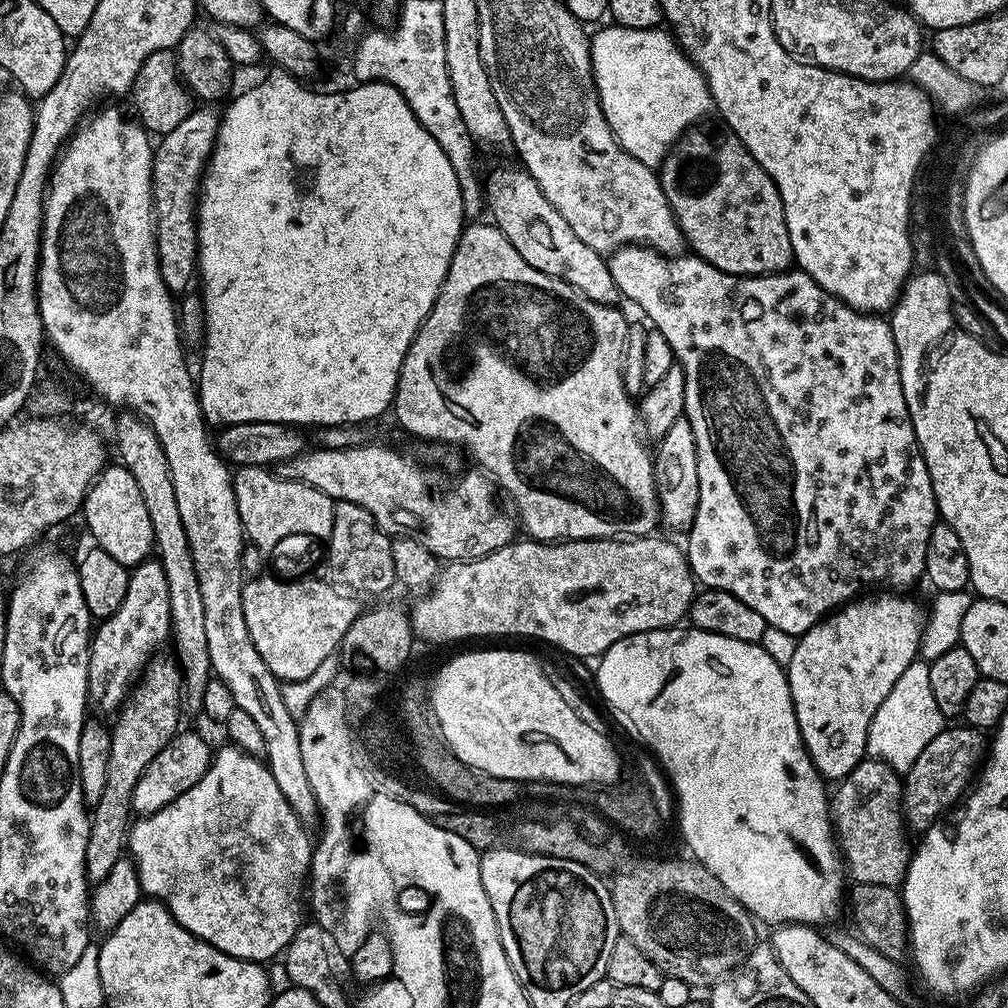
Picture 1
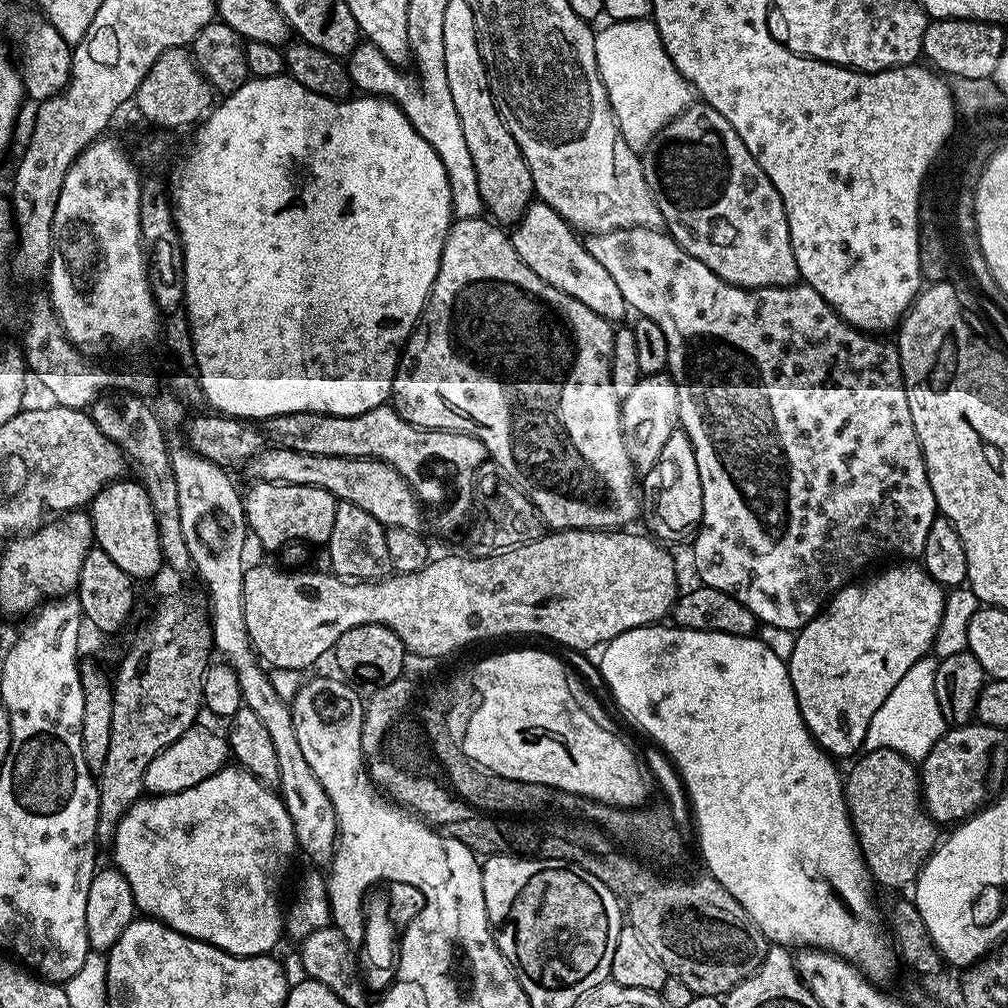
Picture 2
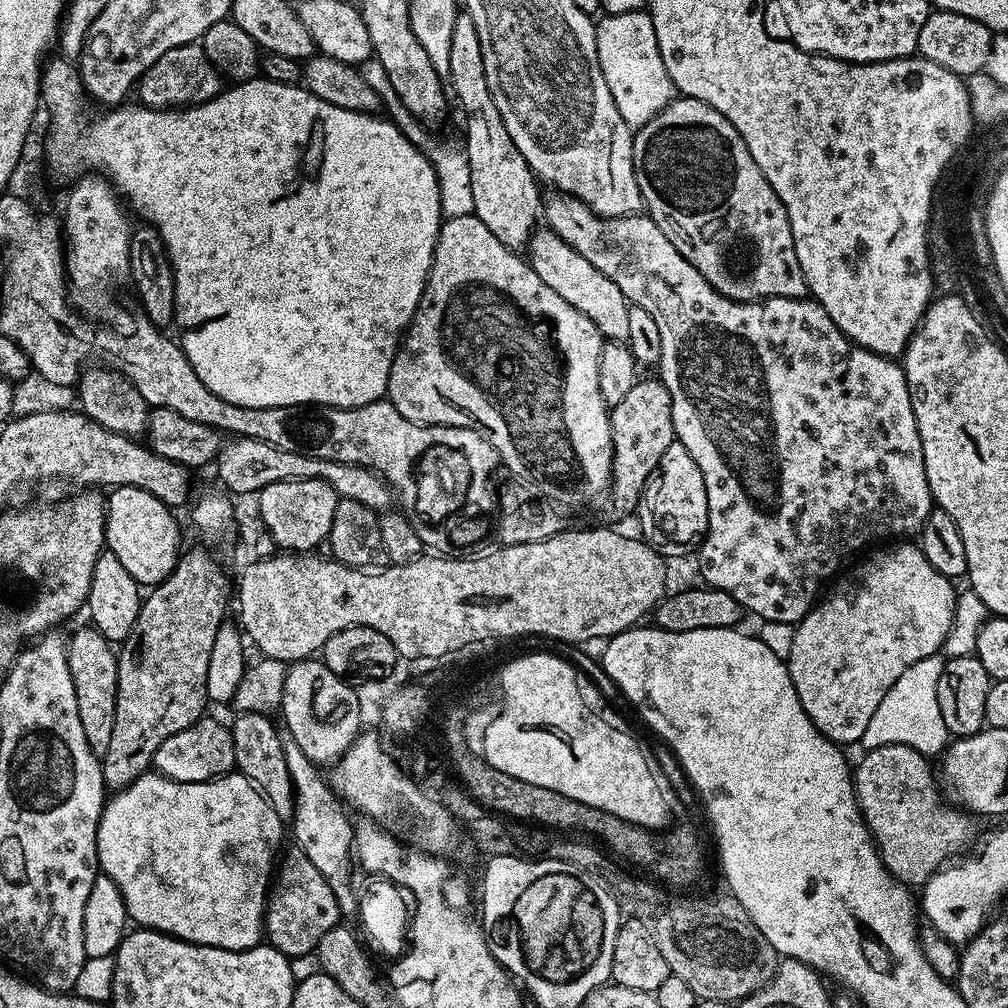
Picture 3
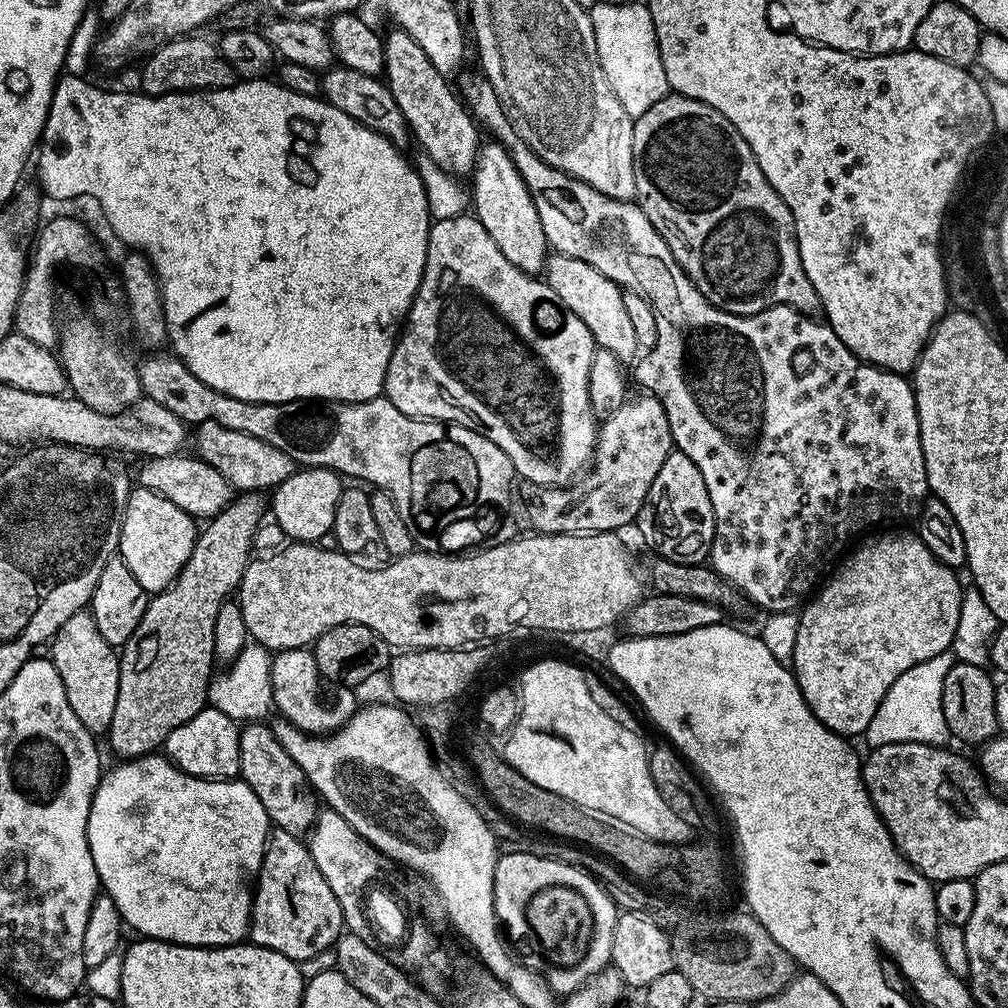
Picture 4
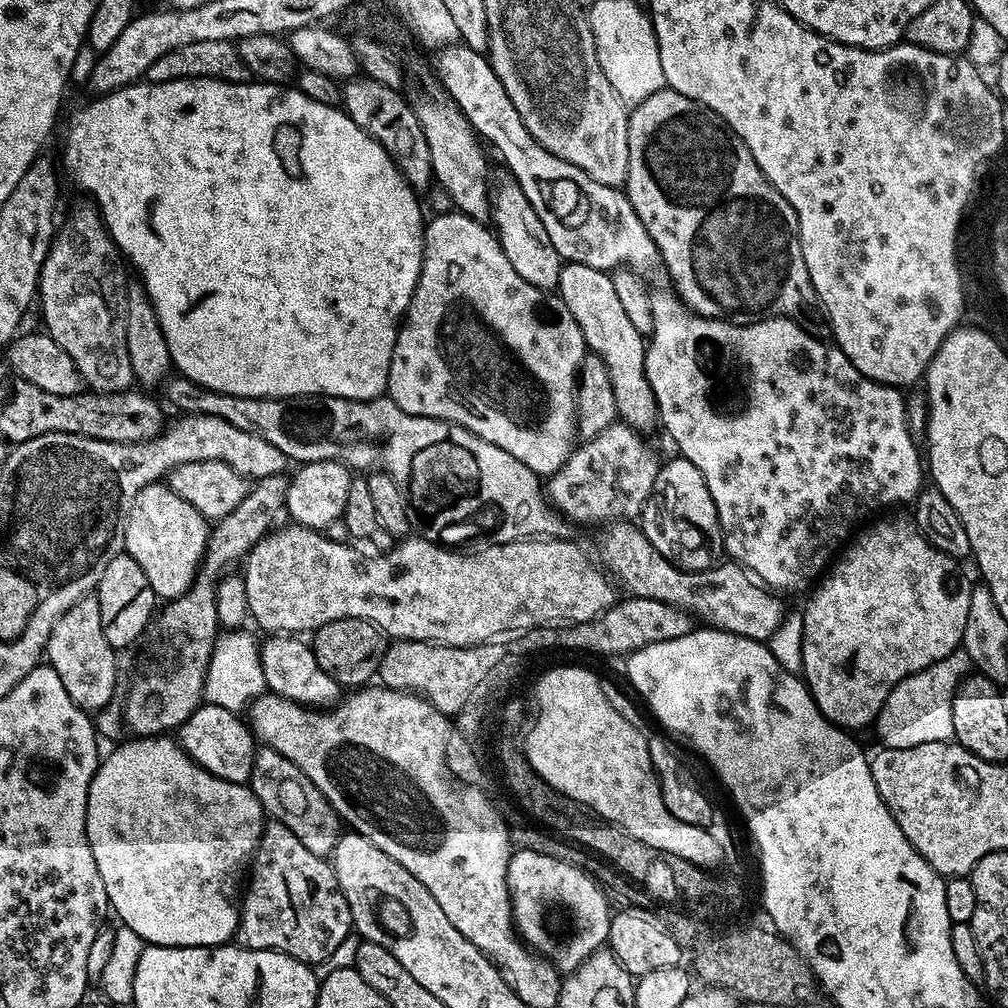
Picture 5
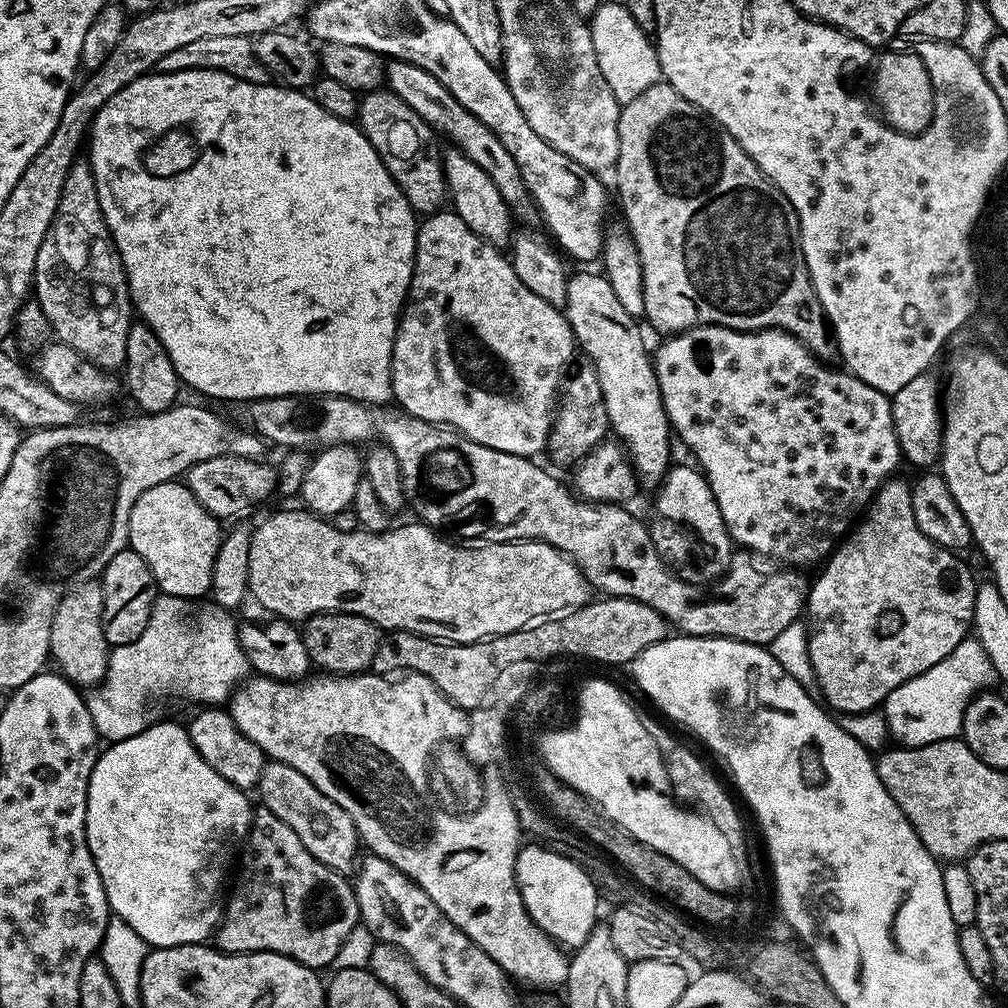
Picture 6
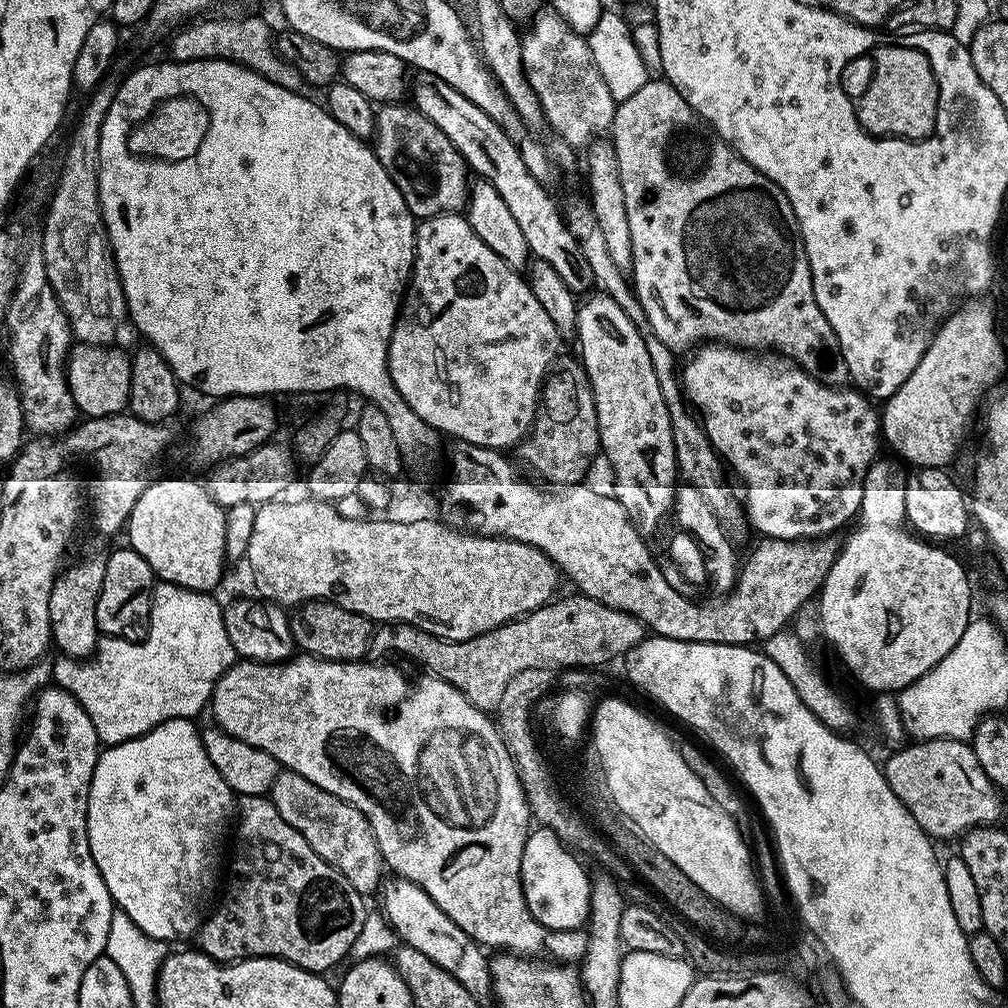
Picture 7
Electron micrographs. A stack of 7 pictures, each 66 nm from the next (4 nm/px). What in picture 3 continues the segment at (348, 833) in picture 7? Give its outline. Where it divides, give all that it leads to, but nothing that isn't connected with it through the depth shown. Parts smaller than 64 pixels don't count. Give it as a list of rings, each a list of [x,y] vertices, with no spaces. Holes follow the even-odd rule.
[[[241,712],[235,718],[237,720],[234,722],[231,721],[230,727],[232,730],[232,741],[234,742],[234,758],[236,759],[236,768],[238,769],[239,775],[244,776],[246,779],[248,779],[248,781],[251,782],[251,784],[253,784],[253,786],[256,787],[257,790],[261,792],[264,797],[266,797],[266,799],[268,800],[268,804],[270,805],[270,807],[272,807],[272,809],[275,810],[275,812],[277,812],[277,814],[279,814],[282,818],[291,817],[294,807],[294,793],[292,790],[292,779],[290,778],[290,770],[286,766],[286,754],[282,750],[281,729],[279,728],[279,732],[279,730],[276,729],[274,725],[272,725],[273,717],[263,712]]]

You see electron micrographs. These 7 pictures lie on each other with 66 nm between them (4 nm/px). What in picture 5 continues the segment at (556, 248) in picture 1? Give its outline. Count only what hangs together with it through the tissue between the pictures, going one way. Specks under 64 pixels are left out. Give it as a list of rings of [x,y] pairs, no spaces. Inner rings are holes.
[[[565,263],[560,269],[558,295],[566,302],[570,314],[574,314],[584,335],[587,351],[606,362],[610,386],[614,386],[617,417],[637,430],[644,430],[647,424],[655,425],[658,420],[656,399],[654,390],[650,390],[644,365],[646,340],[638,330],[634,330],[630,318],[626,318],[626,310],[622,310],[622,301],[614,290],[611,275],[590,266]]]

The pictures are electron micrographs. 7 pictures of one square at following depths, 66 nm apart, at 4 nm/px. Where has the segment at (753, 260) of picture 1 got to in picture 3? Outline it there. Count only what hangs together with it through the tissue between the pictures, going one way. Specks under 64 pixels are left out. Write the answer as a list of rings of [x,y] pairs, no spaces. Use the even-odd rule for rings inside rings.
[[[689,96],[674,98],[661,112],[654,114],[650,122],[635,129],[632,161],[646,215],[674,242],[674,250],[678,250],[718,294],[731,300],[765,300],[775,296],[799,300],[809,295],[802,266],[798,266],[794,234],[782,198],[774,194],[774,186],[770,186],[766,174],[758,170],[758,162],[750,155],[742,134],[705,100]]]

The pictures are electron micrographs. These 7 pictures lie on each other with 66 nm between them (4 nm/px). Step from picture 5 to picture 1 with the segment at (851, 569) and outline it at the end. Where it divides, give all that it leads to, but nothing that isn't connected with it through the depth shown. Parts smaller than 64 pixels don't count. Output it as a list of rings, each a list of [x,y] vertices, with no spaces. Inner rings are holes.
[[[888,590],[881,592],[884,592],[881,596],[864,594],[849,600],[827,618],[819,620],[813,628],[799,636],[794,646],[794,658],[790,658],[786,665],[792,705],[798,718],[802,742],[814,766],[828,782],[843,780],[850,774],[850,770],[854,770],[854,766],[865,759],[870,722],[878,706],[886,702],[886,694],[894,690],[894,682],[902,678],[906,666],[914,663],[920,655],[920,639],[926,623],[925,609],[920,609],[908,594],[893,594]]]

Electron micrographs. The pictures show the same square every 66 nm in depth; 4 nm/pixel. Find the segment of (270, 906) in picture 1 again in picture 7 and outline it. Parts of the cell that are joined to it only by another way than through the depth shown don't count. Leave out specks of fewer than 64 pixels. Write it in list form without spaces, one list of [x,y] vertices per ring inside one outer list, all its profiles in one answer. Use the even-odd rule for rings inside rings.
[[[174,718],[165,720],[154,730],[150,730],[145,736],[139,736],[133,740],[127,740],[121,744],[113,744],[101,751],[96,759],[94,774],[90,782],[90,794],[88,795],[88,841],[90,842],[90,854],[102,874],[102,882],[106,882],[106,890],[110,890],[112,903],[117,909],[125,912],[151,939],[165,942],[172,940],[184,940],[187,936],[195,937],[199,933],[202,923],[200,911],[204,908],[204,899],[208,896],[208,888],[216,884],[216,871],[220,868],[220,859],[224,856],[224,843],[229,843],[230,833],[234,828],[234,817],[238,812],[238,800],[232,788],[214,770],[214,762],[210,762],[210,754],[204,749],[204,737],[201,729],[195,728],[195,723],[186,718]]]

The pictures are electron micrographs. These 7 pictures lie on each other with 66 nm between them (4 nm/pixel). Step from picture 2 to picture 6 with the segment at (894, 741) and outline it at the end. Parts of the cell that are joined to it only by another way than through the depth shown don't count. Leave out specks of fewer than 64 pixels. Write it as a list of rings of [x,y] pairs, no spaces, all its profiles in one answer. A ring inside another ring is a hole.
[[[966,638],[962,642],[958,642],[958,646],[954,646],[954,650],[950,650],[950,654],[946,654],[946,658],[942,658],[942,662],[938,662],[934,666],[930,666],[930,670],[902,682],[902,686],[895,688],[884,699],[882,711],[884,720],[888,723],[889,737],[897,745],[905,748],[917,748],[930,742],[959,737],[964,726],[966,706],[977,694],[985,691],[991,685],[988,684],[991,680],[994,680],[992,663],[990,658],[986,658],[986,650],[982,650],[980,643],[974,638]]]

